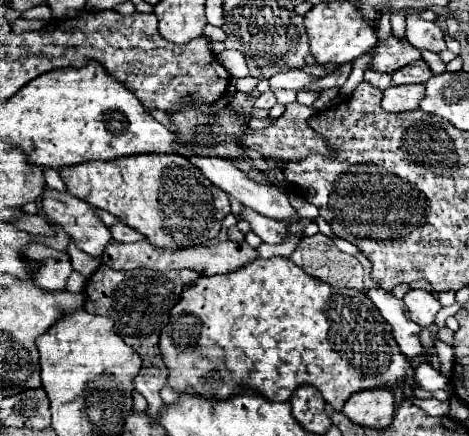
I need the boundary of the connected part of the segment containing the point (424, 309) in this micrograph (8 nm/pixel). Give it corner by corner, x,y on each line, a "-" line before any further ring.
411,289
405,297
403,297
411,319
421,325
421,327
429,327
435,323
435,315
441,309
441,303
437,301
437,297
433,297
433,293
427,293
423,289

